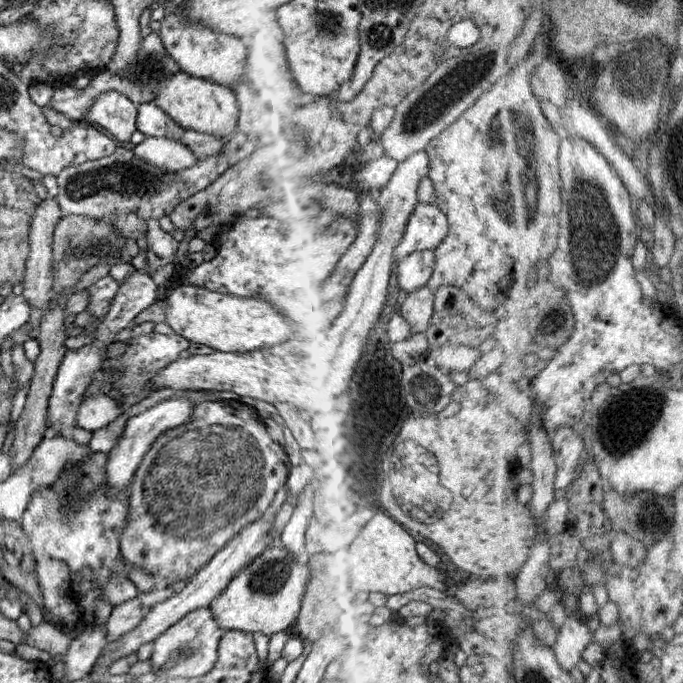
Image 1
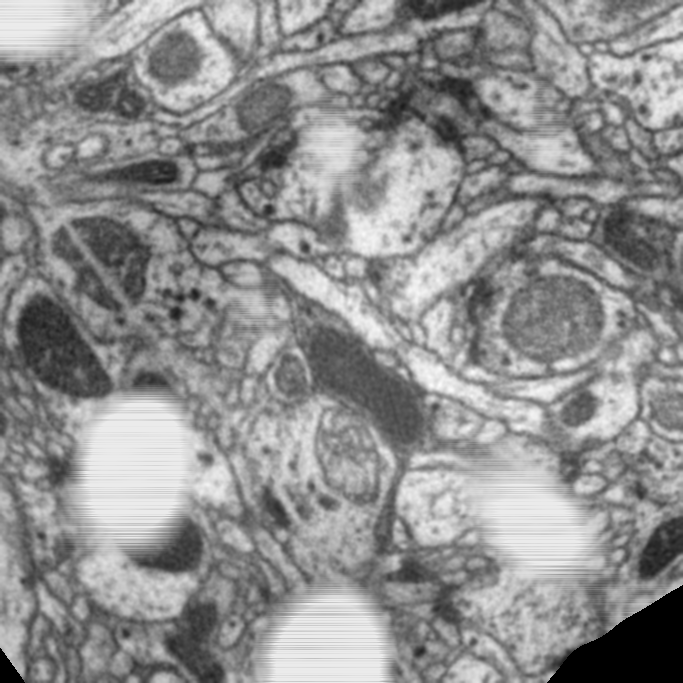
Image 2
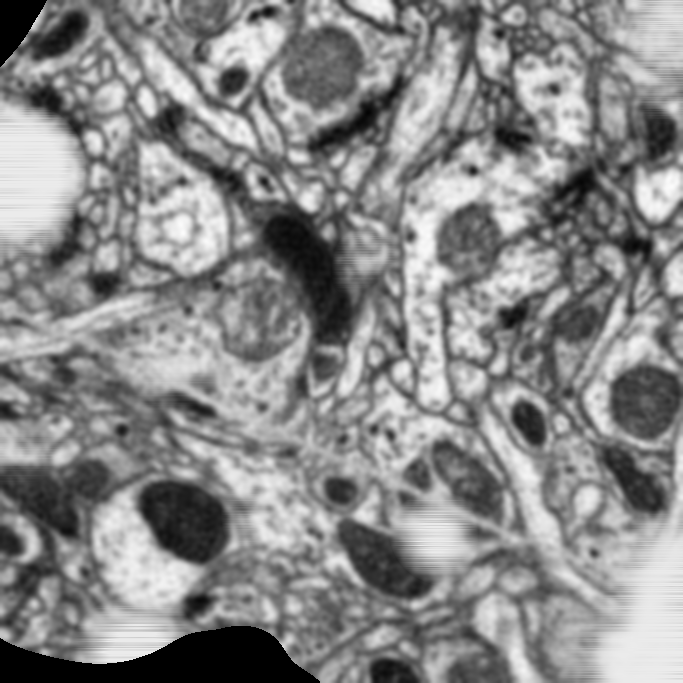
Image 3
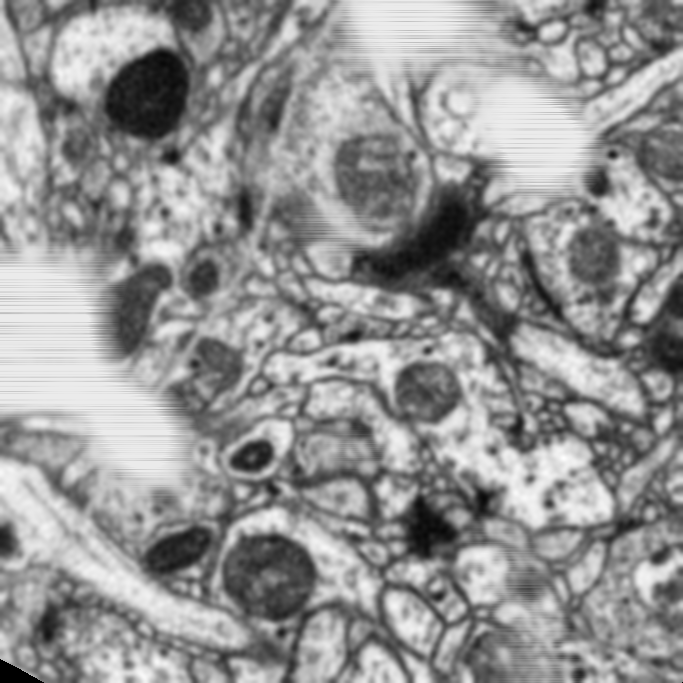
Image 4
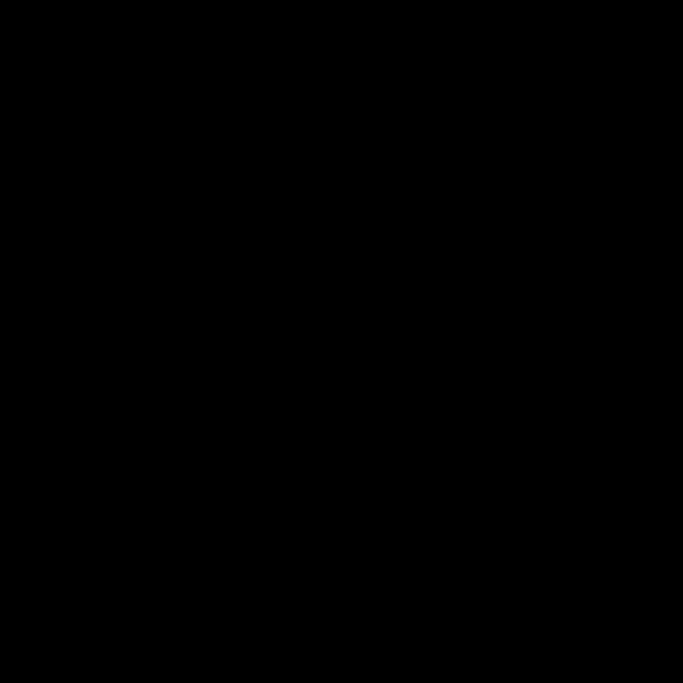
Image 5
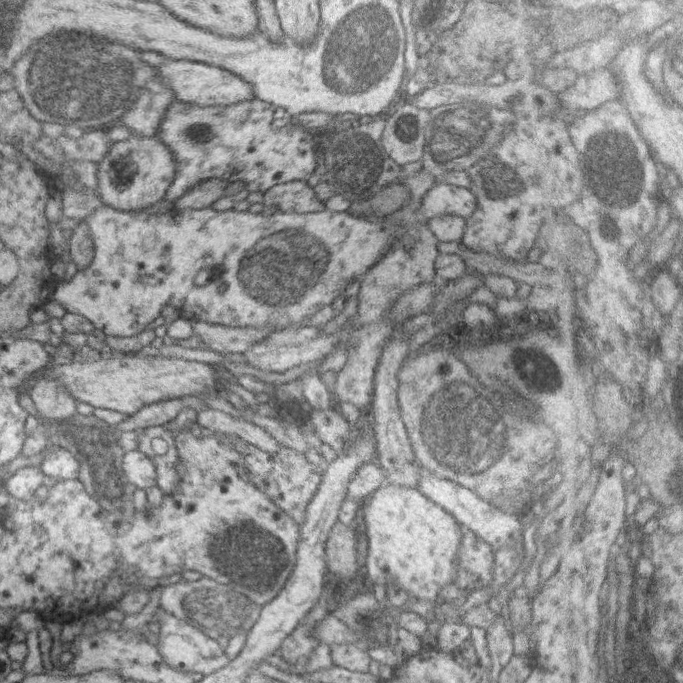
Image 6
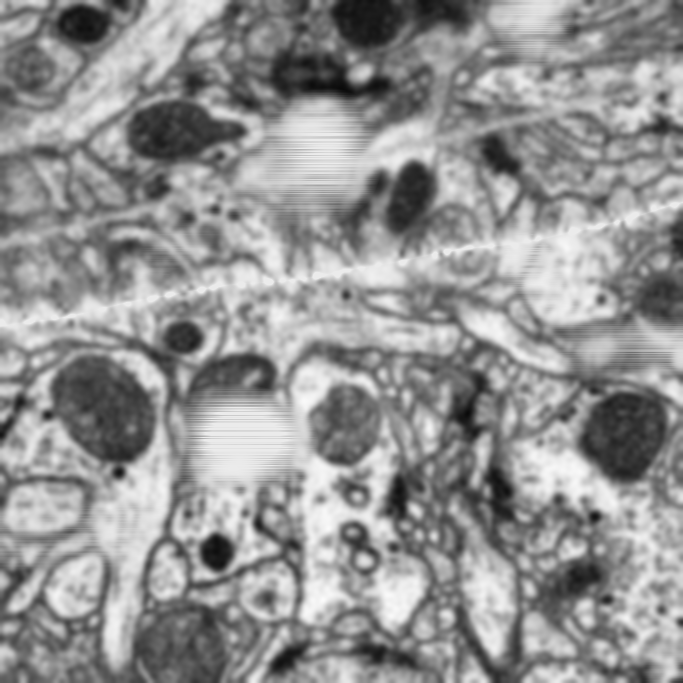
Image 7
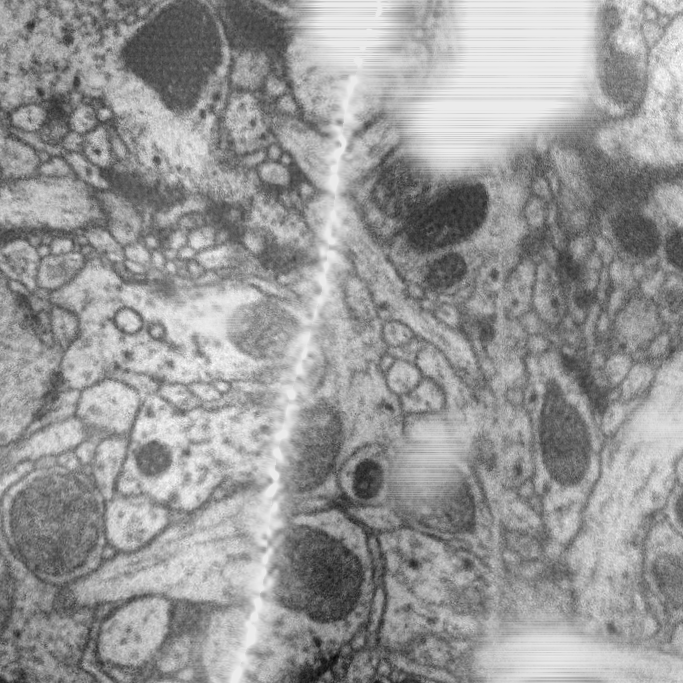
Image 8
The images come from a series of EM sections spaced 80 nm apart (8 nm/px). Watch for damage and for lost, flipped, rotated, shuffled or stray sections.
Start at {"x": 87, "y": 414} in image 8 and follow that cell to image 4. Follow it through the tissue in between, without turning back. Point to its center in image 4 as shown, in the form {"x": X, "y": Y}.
{"x": 481, "y": 573}

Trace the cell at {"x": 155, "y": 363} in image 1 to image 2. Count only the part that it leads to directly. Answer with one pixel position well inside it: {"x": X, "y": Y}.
{"x": 485, "y": 183}

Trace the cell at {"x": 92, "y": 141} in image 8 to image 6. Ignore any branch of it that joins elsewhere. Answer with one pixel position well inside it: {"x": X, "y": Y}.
{"x": 158, "y": 443}

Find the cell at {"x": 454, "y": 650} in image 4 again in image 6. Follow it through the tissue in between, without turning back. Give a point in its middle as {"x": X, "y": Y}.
{"x": 143, "y": 118}

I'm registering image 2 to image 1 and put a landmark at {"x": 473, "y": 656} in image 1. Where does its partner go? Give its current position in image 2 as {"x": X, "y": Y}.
{"x": 423, "y": 643}

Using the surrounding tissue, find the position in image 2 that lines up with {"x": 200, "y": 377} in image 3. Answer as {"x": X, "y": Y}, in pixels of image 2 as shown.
{"x": 305, "y": 505}

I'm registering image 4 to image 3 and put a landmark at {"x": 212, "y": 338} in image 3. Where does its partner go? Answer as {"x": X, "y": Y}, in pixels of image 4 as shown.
{"x": 350, "y": 125}

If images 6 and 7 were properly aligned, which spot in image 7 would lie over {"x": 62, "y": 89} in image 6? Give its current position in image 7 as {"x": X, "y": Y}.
{"x": 200, "y": 660}

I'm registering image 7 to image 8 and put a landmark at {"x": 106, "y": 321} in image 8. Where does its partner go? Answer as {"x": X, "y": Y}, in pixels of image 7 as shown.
{"x": 365, "y": 581}

